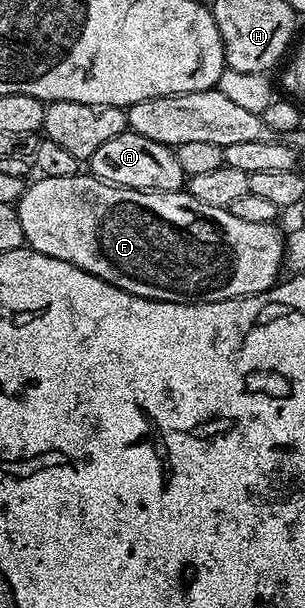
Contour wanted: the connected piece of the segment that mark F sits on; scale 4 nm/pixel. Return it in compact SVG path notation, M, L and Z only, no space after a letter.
M90 175L66 177L65 179L49 179L39 177L35 182L28 184L20 195L17 208L21 219L21 231L25 231L25 242L30 248L37 250L41 255L49 255L53 259L61 259L65 263L73 263L81 267L89 275L97 275L102 281L109 282L113 287L129 291L138 297L150 301L168 301L169 303L185 303L194 305L196 301L224 301L234 297L248 297L254 293L264 293L280 280L279 268L285 265L285 237L279 234L278 224L249 223L245 219L237 219L230 209L209 207L209 203L201 203L189 191L173 193L146 193L136 189L122 189L116 185L108 185L105 181L98 181Z

